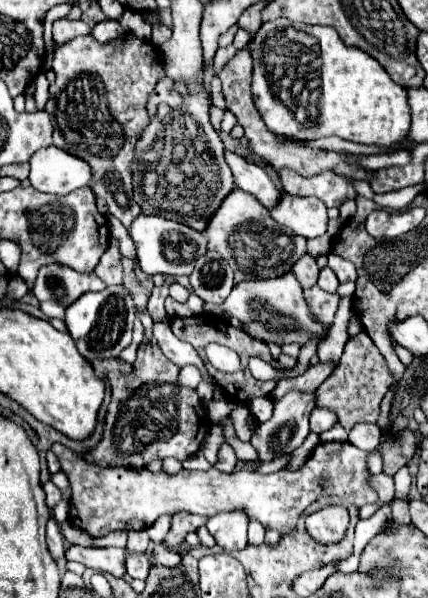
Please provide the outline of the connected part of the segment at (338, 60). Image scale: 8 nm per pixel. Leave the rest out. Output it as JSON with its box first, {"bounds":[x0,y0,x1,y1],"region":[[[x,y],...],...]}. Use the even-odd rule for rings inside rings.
{"bounds":[248,18,410,146],"region":[[[278,18],[264,22],[248,48],[254,58],[254,100],[266,126],[276,134],[302,140],[340,136],[378,146],[390,146],[406,136],[410,128],[406,88],[398,86],[364,50],[346,46],[334,28]],[[282,76],[284,86],[276,84]]]}

